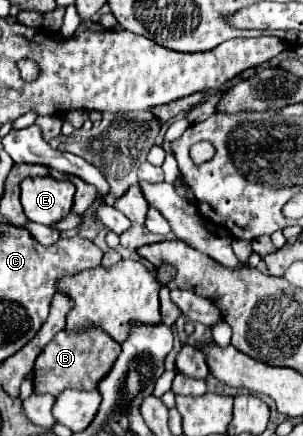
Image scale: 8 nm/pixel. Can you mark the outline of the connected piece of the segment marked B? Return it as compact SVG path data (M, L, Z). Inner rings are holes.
M85 330L83 334L77 332L59 332L39 354L35 360L35 378L33 378L33 390L37 394L53 394L59 396L63 390L95 390L97 384L107 376L107 370L115 364L115 358L119 356L119 344L107 336L103 330Z

